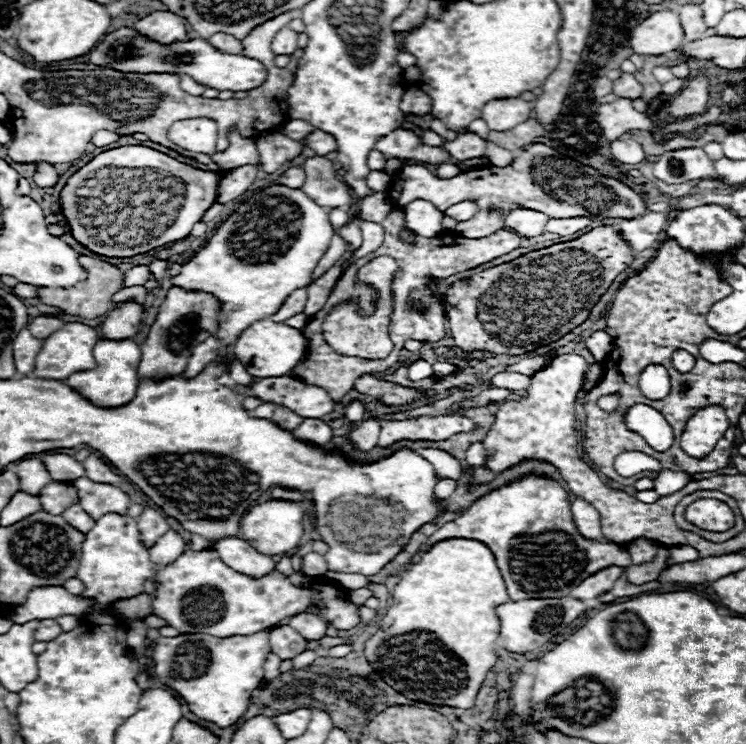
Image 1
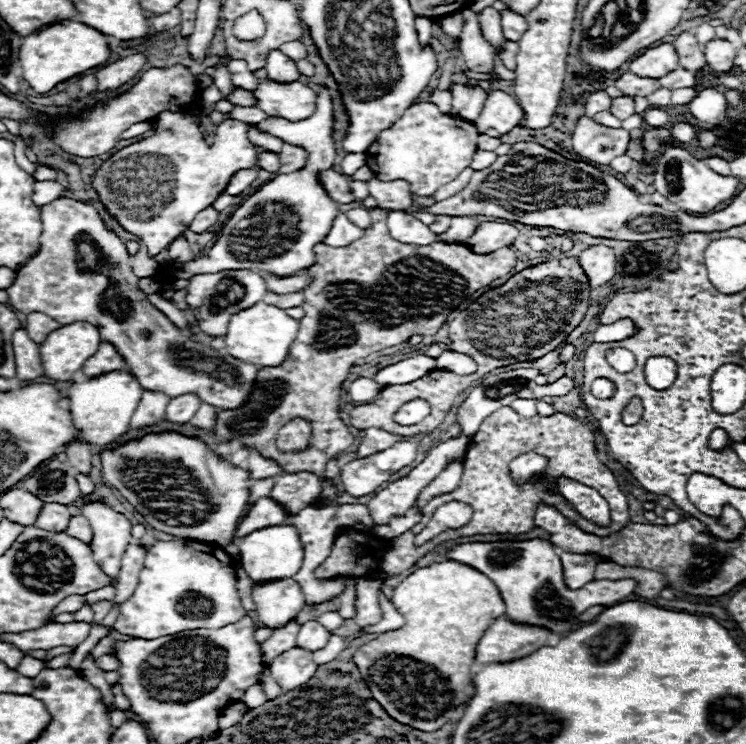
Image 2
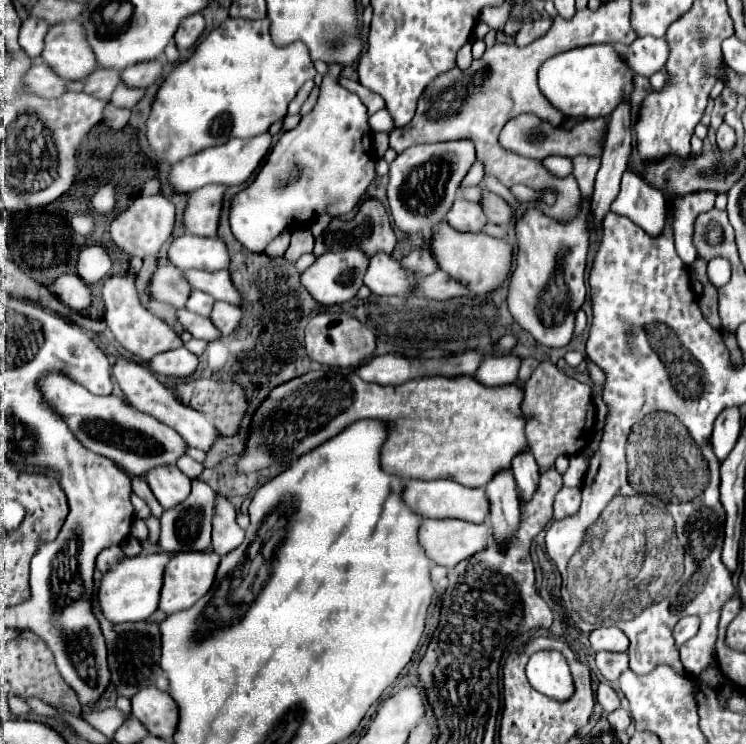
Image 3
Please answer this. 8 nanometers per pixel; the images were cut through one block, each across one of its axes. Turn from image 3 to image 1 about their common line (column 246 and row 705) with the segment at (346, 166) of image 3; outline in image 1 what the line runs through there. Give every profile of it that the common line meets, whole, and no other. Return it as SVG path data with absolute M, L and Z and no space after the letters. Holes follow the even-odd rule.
M270 630L248 636L174 636L156 638L150 654L154 678L174 690L200 720L212 722L218 728L234 726L250 706L252 690L258 688L264 676L264 658L270 652Z

